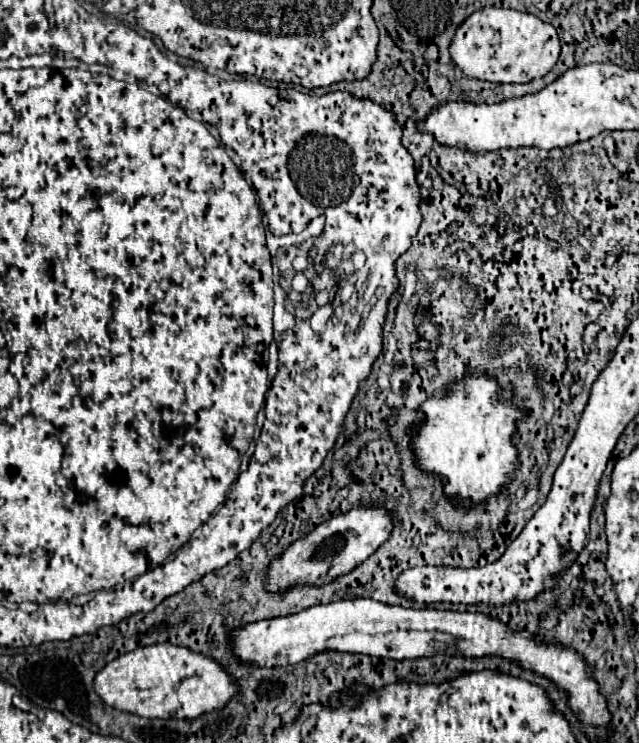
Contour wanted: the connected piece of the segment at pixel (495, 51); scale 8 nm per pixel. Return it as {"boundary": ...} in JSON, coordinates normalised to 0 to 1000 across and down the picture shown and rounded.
{"boundary":[[[754,11],[732,22],[726,32],[717,38],[710,46],[710,54],[704,57],[704,75],[707,83],[732,102],[732,105],[748,105],[748,108],[764,108],[764,110],[782,110],[782,113],[820,113],[836,105],[845,105],[864,94],[876,73],[876,54],[870,46],[870,38],[864,32],[848,30],[836,19],[826,16],[811,16],[811,13],[786,13],[786,11]]]}

